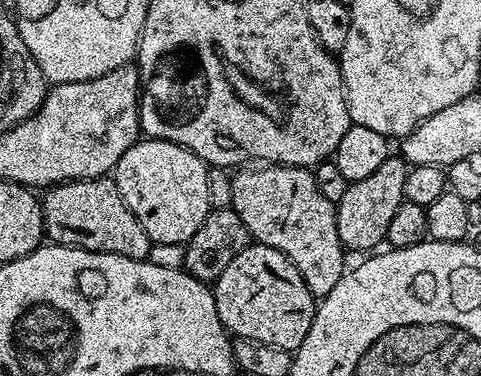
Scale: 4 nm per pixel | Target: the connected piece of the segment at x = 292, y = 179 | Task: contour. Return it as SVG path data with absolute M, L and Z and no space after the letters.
M266 165L259 168L240 169L233 174L235 177L230 187L229 204L244 222L251 238L288 256L304 277L309 291L315 298L321 299L336 287L346 272L346 251L339 239L339 230L336 229L337 206L321 196L320 189L316 187L314 174L309 168L284 165Z

